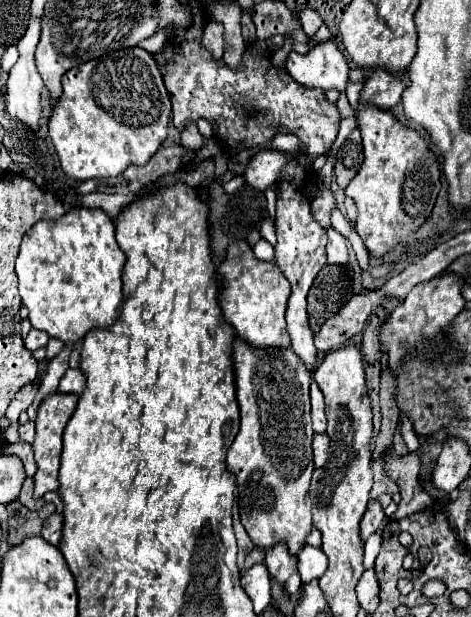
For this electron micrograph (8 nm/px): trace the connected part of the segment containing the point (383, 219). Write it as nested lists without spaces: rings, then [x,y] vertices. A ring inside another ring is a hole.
[[[358,101],[356,119],[362,133],[364,161],[344,193],[352,197],[358,207],[358,219],[354,225],[356,233],[368,251],[380,259],[388,249],[406,239],[430,217],[440,191],[440,167],[422,135],[400,123],[390,111]],[[408,175],[410,189],[404,185]]]

